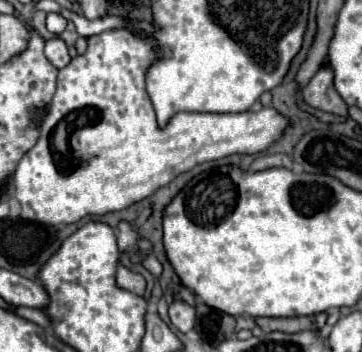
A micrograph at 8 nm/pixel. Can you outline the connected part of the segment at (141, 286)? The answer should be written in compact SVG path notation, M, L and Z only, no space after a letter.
M118 266L118 270L116 270L116 286L118 286L118 288L124 288L124 290L130 290L130 292L134 292L134 294L138 294L138 296L142 296L144 290L146 290L144 278L142 278L140 274L130 272L130 270L124 268L124 266Z

